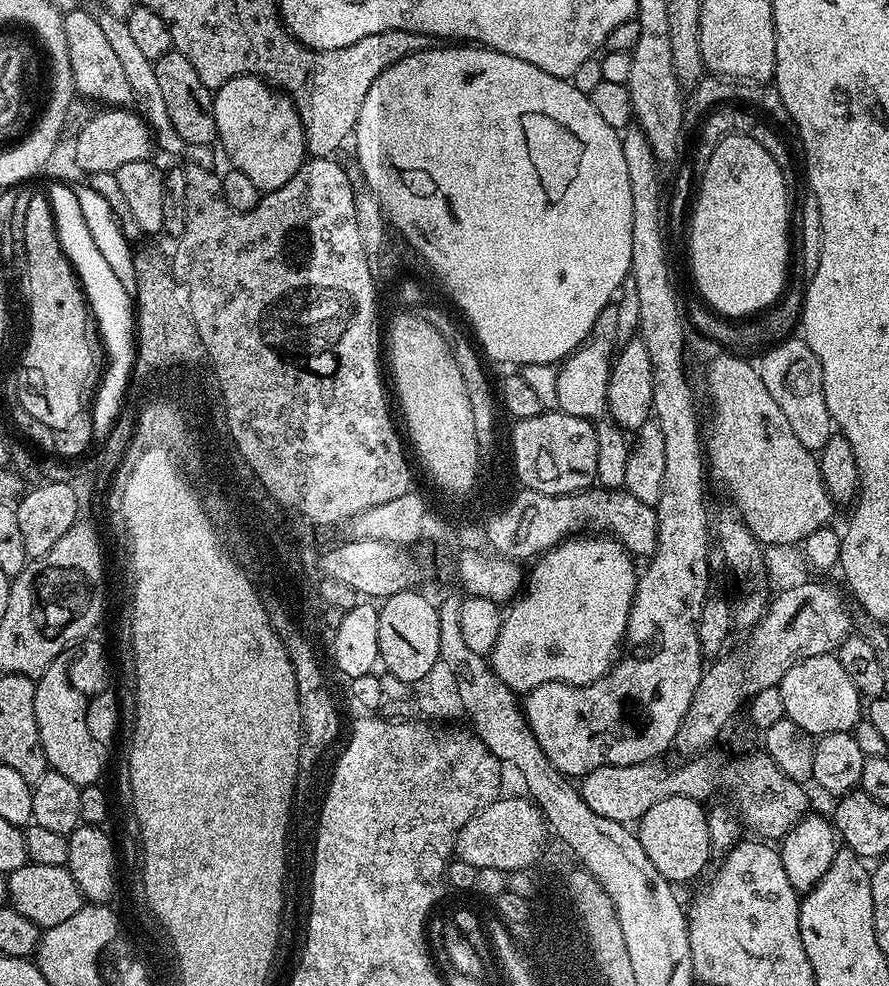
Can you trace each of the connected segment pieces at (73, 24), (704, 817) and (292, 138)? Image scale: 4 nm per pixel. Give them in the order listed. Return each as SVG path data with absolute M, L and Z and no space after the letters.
M78 7L72 13L64 14L64 29L66 44L70 46L70 70L74 74L76 91L88 100L101 100L104 106L128 106L133 103L133 94L129 79L118 62L113 47L109 45L98 22L92 14L84 13L83 7Z
M667 796L662 802L654 802L654 806L650 806L650 810L646 810L646 814L638 821L638 835L642 850L646 850L646 858L654 862L654 870L658 870L658 874L662 874L670 882L694 879L707 866L708 856L713 855L709 813L701 801L685 796Z
M239 76L230 78L230 82L215 89L212 105L218 141L225 148L231 167L235 171L246 174L246 178L250 178L250 182L254 182L254 186L258 186L264 194L276 192L282 186L286 186L290 178L294 178L296 171L304 164L306 149L304 127L289 96L284 95L259 76Z

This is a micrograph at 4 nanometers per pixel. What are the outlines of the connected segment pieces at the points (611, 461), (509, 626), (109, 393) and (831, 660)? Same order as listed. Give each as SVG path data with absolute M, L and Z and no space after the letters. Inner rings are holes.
M615 303L607 304L604 307L602 314L598 314L598 319L594 322L592 333L588 335L588 339L563 361L557 374L556 408L571 416L581 416L583 420L599 422L596 424L596 437L598 438L596 478L604 486L623 485L626 449L630 444L625 429L611 419L605 418L609 415L608 383L612 373L612 361L618 348L618 341L621 339L620 312L616 307ZM603 417L605 420L601 422L600 419Z
M603 534L577 535L575 538L565 540L564 543L559 544L556 548L551 548L549 552L535 557L534 563L531 565L533 568L529 572L527 569L526 572L526 583L522 588L523 595L511 605L511 607L513 606L512 613L507 613L504 616L504 625L500 627L498 642L490 654L490 663L493 670L498 674L498 678L502 678L502 682L506 682L506 686L510 686L513 692L527 694L547 680L562 682L563 684L592 684L599 680L601 676L606 675L621 655L620 643L625 643L628 635L628 619L630 618L632 596L636 592L638 579L638 568L635 568L632 563L634 563L632 553L620 541L613 540Z
M52 184L46 188L46 195L50 206L54 210L54 222L58 230L58 238L62 250L68 256L72 268L76 271L76 277L80 279L80 286L84 290L85 300L89 305L93 321L98 322L98 330L101 333L104 348L108 354L108 364L106 370L101 373L97 388L92 396L90 412L92 408L92 428L90 427L91 437L107 441L112 433L117 419L123 413L123 407L127 399L129 389L131 387L131 379L134 373L134 363L136 361L136 334L135 334L135 313L134 304L132 301L131 293L125 284L118 282L118 277L112 271L110 266L102 259L102 253L98 250L98 245L95 244L94 238L90 234L90 229L86 226L86 218L82 218L82 210L78 206L78 198L74 198L74 187L64 184Z
M835 654L806 658L798 662L798 666L790 666L778 687L785 717L802 726L802 730L814 738L835 732L851 732L862 719L860 692L854 682L850 682L846 670L842 670L842 662L838 662Z

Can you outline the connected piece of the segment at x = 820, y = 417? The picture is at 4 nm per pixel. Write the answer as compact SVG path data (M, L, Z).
M789 338L781 344L775 344L759 357L758 371L766 390L770 390L770 398L778 402L782 414L786 414L786 422L790 422L790 430L798 437L798 442L806 446L813 454L819 453L826 442L834 434L834 421L826 406L826 394L822 386L822 362L818 362L818 354L810 350L810 346L802 338Z

